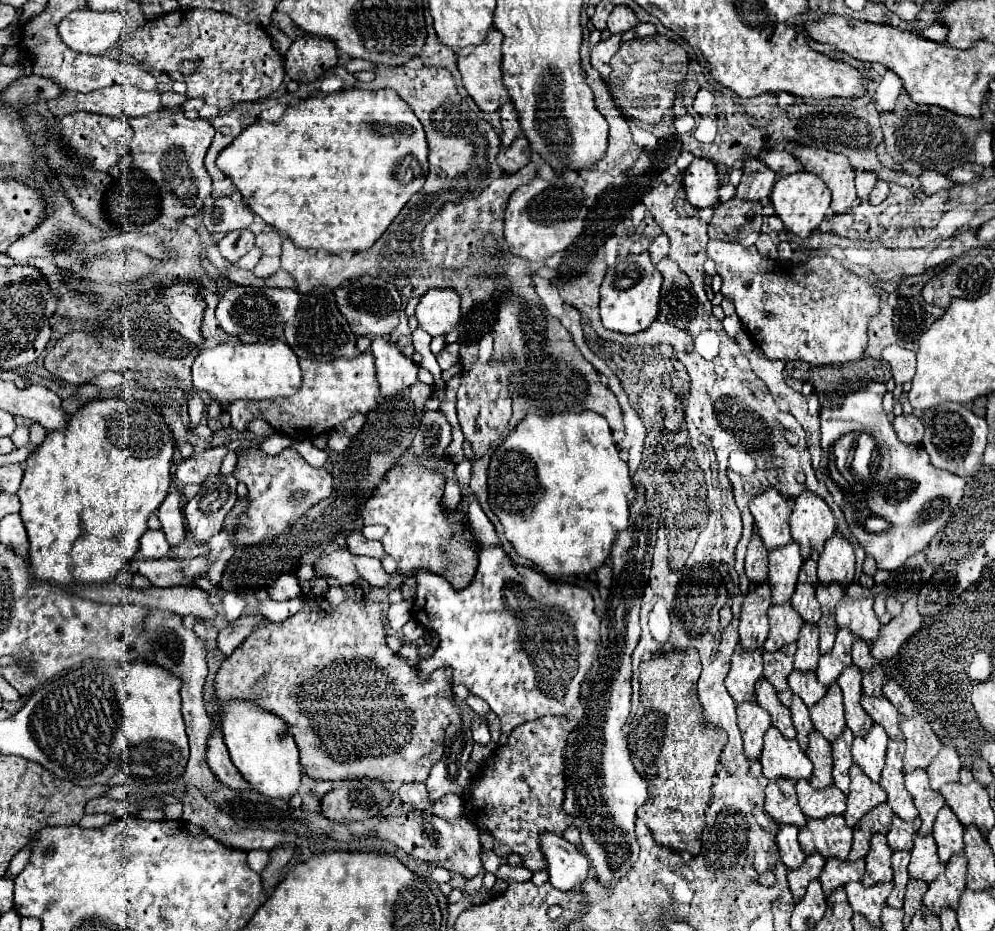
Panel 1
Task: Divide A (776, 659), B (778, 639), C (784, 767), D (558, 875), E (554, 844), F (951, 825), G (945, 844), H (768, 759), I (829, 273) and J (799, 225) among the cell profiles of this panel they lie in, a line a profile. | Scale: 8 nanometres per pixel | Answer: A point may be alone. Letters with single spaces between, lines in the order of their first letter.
A
B
C H
D E
F G
I
J

